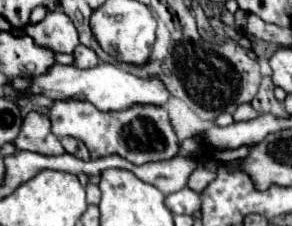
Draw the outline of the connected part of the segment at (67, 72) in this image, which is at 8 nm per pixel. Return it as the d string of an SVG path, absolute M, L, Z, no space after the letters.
M102 62L102 64L98 64L94 68L88 68L88 70L82 70L82 68L76 68L76 66L54 64L46 74L34 78L30 90L34 94L44 94L50 100L66 100L66 98L86 100L102 112L128 110L134 104L162 106L170 98L170 92L166 90L166 86L162 84L162 80L158 76L140 78L140 76L134 76L134 74L122 70L114 64L108 64L108 62Z

